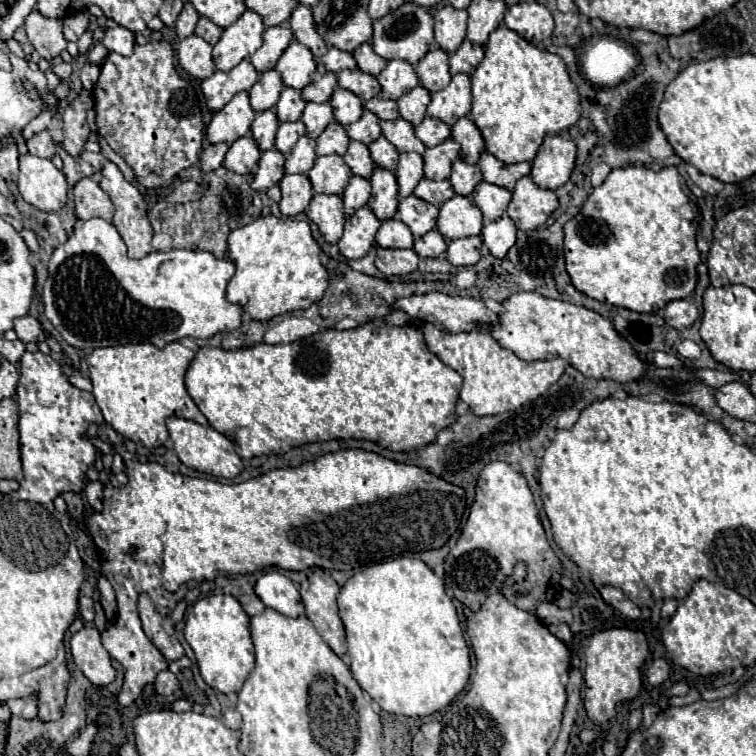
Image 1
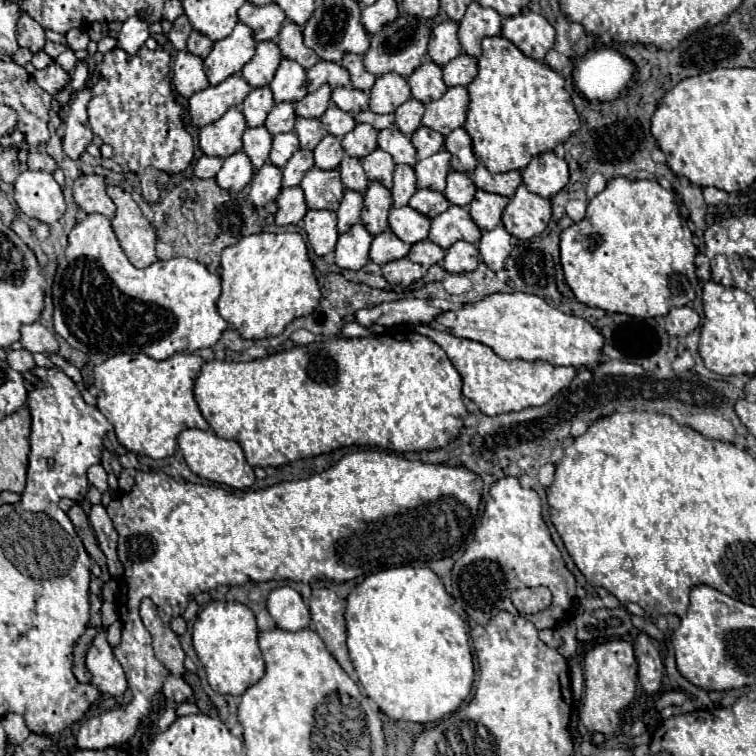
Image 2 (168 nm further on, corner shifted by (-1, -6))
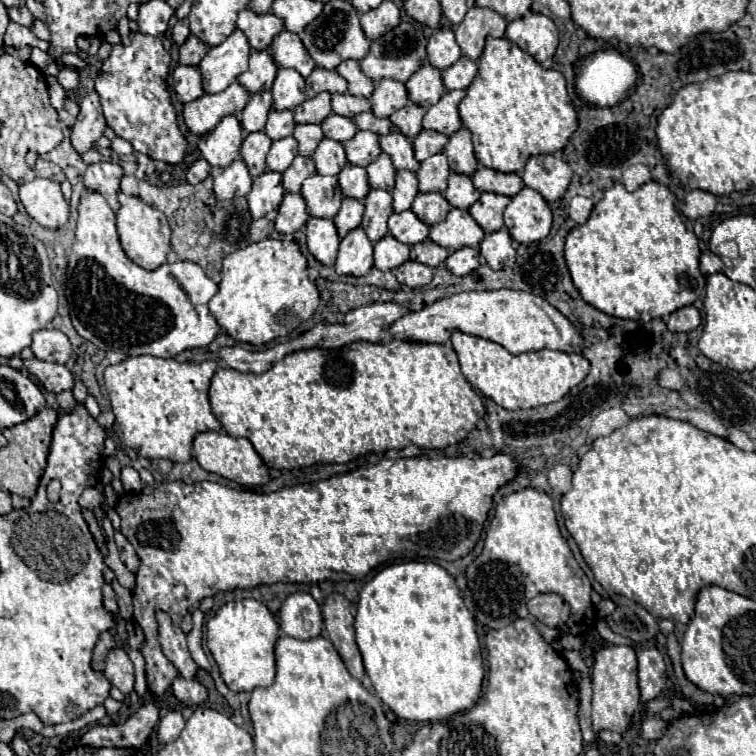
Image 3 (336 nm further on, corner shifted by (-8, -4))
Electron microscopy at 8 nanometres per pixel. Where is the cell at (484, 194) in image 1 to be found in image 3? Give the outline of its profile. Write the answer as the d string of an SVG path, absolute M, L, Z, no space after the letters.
M482 192L480 198L468 208L470 216L482 226L486 234L504 228L504 208L510 204L508 196Z

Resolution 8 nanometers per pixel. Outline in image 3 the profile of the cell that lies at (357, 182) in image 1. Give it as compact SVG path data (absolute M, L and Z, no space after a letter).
M352 198L342 200L342 208L334 218L334 224L338 228L340 238L344 238L350 230L360 226L362 214L364 214L364 202L362 200L352 200Z

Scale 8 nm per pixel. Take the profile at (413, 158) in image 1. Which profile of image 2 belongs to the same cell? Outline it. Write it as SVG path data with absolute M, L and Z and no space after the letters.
M399 164L395 168L395 174L393 174L393 188L391 188L393 206L395 208L407 206L407 202L415 194L415 190L417 190L417 186L415 186L415 172L413 172L413 168Z

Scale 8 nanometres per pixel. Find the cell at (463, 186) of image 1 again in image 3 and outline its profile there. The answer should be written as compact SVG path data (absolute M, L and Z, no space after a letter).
M450 172L448 178L448 190L444 192L444 198L454 206L454 208L470 208L478 198L480 192L476 190L476 186L472 184L472 178L466 174L456 174Z

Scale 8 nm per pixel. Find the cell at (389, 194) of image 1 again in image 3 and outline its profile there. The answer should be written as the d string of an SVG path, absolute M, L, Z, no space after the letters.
M372 188L364 200L366 212L362 218L362 228L366 230L368 238L372 242L378 242L380 238L386 236L388 232L388 216L394 212L392 210L392 194L386 190L376 190Z

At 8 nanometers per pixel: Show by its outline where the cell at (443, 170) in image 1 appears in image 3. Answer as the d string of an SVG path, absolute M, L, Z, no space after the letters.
M434 154L426 158L420 170L416 172L420 182L420 192L444 192L448 174L450 174L450 166L444 154Z

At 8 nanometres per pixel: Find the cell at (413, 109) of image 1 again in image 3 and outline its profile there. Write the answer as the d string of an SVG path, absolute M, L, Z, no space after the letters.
M408 102L404 108L400 108L398 112L394 112L394 114L390 116L390 120L398 126L398 130L400 130L406 138L414 140L414 138L418 136L418 132L422 130L424 112L426 112L426 110L424 110L422 106L414 104L414 102Z

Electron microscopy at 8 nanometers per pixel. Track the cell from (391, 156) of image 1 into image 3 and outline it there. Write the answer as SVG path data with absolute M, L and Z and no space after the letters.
M382 152L370 166L366 166L366 172L368 172L368 182L372 188L382 188L388 192L394 188L396 168L388 154Z

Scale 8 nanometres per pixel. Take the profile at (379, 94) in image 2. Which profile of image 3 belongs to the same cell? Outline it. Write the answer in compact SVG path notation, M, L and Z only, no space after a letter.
M384 78L378 82L378 86L372 92L372 112L380 118L392 116L396 110L404 108L408 104L408 90L402 82Z

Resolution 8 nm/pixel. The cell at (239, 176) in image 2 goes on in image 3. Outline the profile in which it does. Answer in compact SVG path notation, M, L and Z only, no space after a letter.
M234 160L230 166L222 170L220 176L214 178L214 192L218 198L234 198L234 196L246 196L252 188L252 176L248 172L248 166L244 160Z

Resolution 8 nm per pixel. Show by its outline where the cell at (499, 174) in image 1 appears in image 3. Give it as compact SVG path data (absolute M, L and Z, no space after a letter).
M480 166L474 172L472 182L480 192L496 192L496 194L504 194L510 198L516 196L524 188L524 182L518 174L514 174L514 172L504 174L504 172L484 168L484 166Z

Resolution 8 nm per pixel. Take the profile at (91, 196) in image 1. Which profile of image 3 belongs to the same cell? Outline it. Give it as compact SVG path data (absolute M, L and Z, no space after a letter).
M98 162L98 164L90 164L86 168L84 174L84 186L92 192L100 192L108 206L116 212L120 208L116 194L120 188L120 178L122 178L122 168L120 164L112 164L112 162Z

